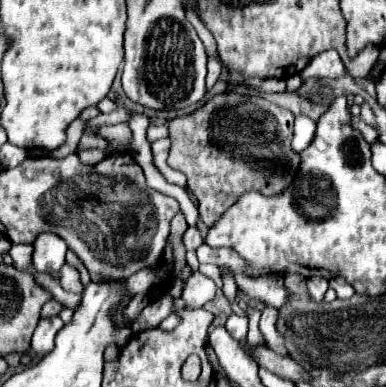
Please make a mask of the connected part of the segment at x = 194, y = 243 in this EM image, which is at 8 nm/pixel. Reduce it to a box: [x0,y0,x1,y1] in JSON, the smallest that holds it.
[183,227,203,251]

